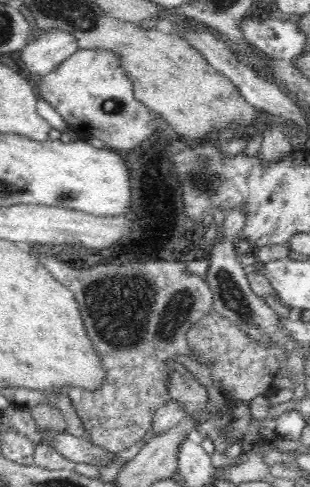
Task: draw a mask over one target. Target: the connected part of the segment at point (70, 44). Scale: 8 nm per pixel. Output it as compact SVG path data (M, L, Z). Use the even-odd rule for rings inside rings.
M63 29L41 31L34 42L21 50L21 63L30 75L40 79L79 50L79 38L75 34Z

